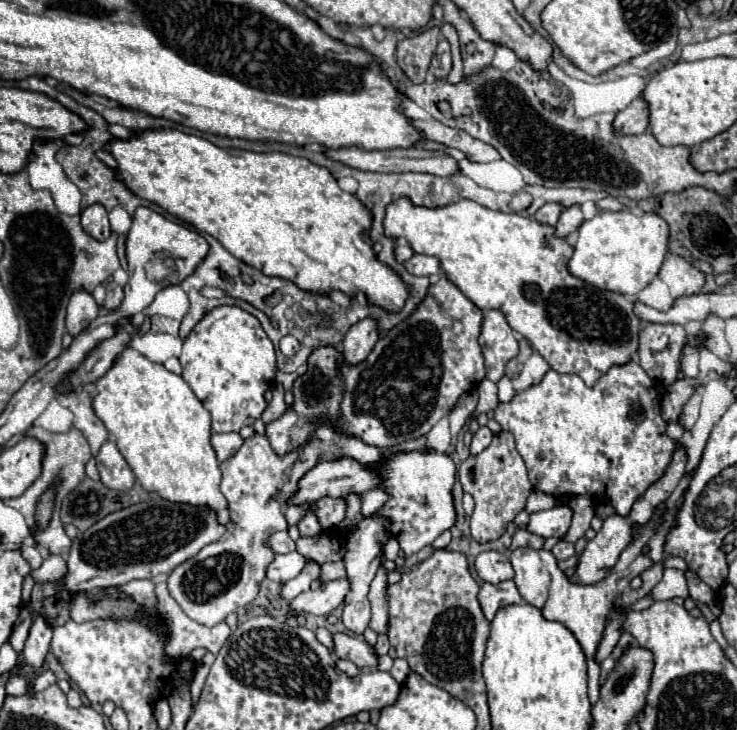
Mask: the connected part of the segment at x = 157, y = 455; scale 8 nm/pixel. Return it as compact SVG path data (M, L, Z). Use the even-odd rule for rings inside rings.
M124 349L124 353L116 359L112 369L100 377L96 383L98 395L94 397L92 405L96 415L104 421L106 429L116 437L118 449L132 467L136 479L146 491L158 493L162 499L172 503L186 503L186 505L208 505L208 509L216 509L216 517L220 517L220 525L228 525L232 521L228 501L220 493L220 463L212 449L210 437L210 413L204 409L200 399L192 393L188 383L170 371L164 365L148 361L134 349Z

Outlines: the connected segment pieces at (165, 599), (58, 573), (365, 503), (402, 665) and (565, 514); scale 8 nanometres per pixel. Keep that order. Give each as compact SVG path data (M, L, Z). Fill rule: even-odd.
M156 583L156 595L158 595L158 613L168 623L168 643L166 643L166 655L172 659L184 659L190 655L196 647L204 647L210 653L218 653L224 645L224 641L230 637L230 627L226 623L218 623L214 627L204 627L196 621L192 621L180 605L170 597L166 583Z
M50 555L40 569L32 571L32 579L36 583L44 583L44 581L60 581L62 579L62 571L66 571L66 561L60 555Z
M374 489L374 491L362 493L360 499L362 499L362 513L364 513L364 517L370 517L384 505L388 495L382 489Z
M396 659L394 661L394 667L392 667L392 677L402 685L406 679L408 679L408 675L410 675L410 669L408 669L408 661L404 661L404 659Z
M558 505L558 507L548 509L548 511L532 513L530 523L528 523L528 531L536 533L544 539L548 539L548 537L560 539L570 529L570 523L572 523L570 505Z

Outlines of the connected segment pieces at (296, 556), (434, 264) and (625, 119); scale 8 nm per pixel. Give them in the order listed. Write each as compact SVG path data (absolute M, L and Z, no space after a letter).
M292 551L286 555L276 555L274 561L268 565L266 577L272 581L288 581L288 579L296 577L304 569L306 563L308 563L308 559L304 555L300 555L298 551Z
M414 255L410 261L404 263L406 269L412 273L412 275L434 275L434 273L440 273L440 261L436 261L436 257L428 257L428 255Z
M642 93L640 97L636 97L636 101L632 101L624 111L620 111L614 119L614 127L620 133L630 133L630 135L638 135L644 133L648 129L648 103L644 101Z

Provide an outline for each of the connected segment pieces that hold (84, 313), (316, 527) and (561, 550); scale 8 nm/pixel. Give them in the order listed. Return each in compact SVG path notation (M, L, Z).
M78 291L72 295L68 303L68 315L66 315L66 329L72 337L82 333L100 313L100 307L96 305L94 297L86 291Z
M308 511L308 513L306 513L306 517L298 523L298 529L300 529L300 533L302 533L302 535L308 535L308 537L322 533L322 527L320 527L320 523L318 523L318 519L314 517L314 513L312 513L312 511Z
M558 541L558 543L554 545L552 553L554 553L554 557L556 557L558 561L562 561L562 559L572 557L572 555L576 553L576 549L574 549L574 543L568 543L568 541Z

